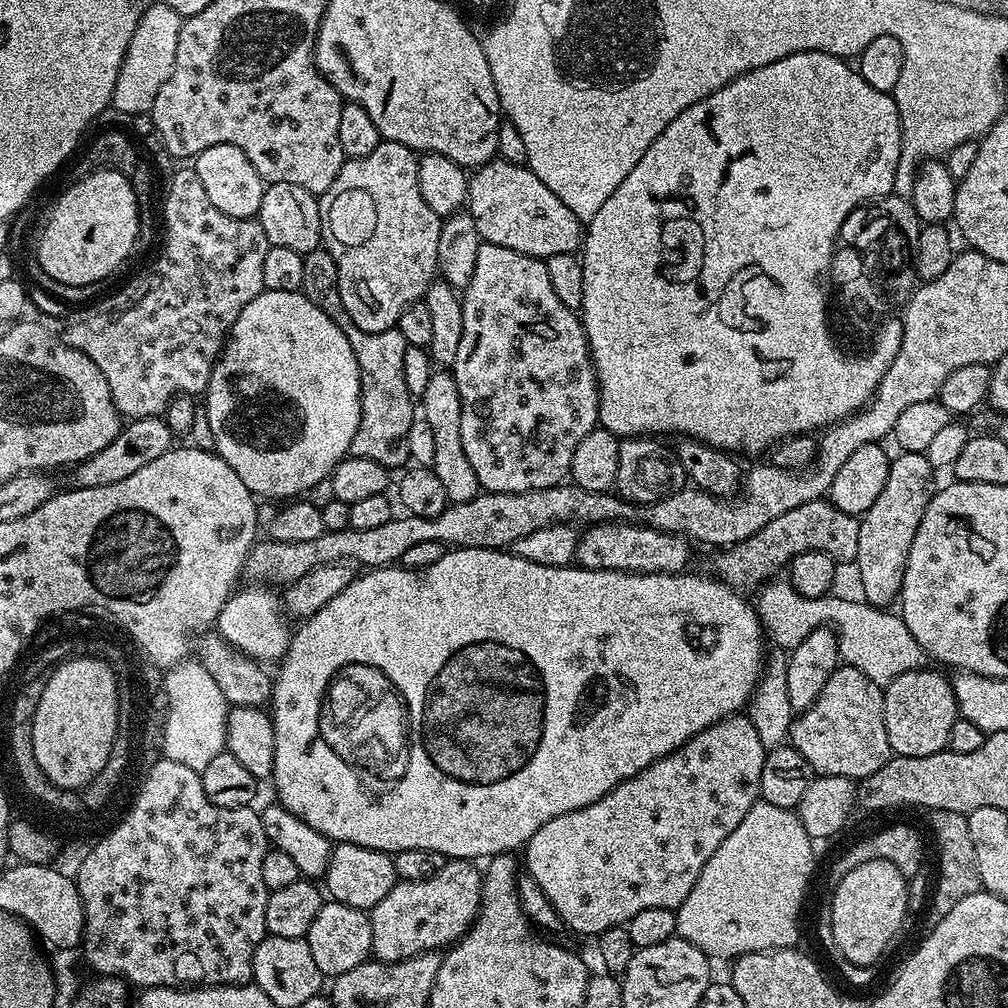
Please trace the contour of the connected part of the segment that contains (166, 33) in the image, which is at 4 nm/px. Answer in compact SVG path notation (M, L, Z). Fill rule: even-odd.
M153 2L140 15L134 38L130 38L130 46L118 70L118 82L114 82L113 109L117 108L124 116L151 113L154 98L158 98L158 90L162 90L170 74L174 74L174 58L178 58L178 34L183 25L182 17L167 2Z

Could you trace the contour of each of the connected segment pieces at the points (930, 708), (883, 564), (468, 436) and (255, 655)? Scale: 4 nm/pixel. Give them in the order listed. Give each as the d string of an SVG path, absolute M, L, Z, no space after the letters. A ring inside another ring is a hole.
M931 667L919 668L917 672L907 672L898 678L894 678L883 689L884 694L884 721L886 722L886 734L897 756L929 756L935 752L942 752L948 748L950 738L950 726L958 719L958 709L951 679L940 672L931 672Z
M902 452L896 456L889 463L886 483L877 501L859 519L858 554L854 561L864 592L863 599L883 608L899 597L910 545L926 506L936 493L936 469L927 460L925 453Z
M481 243L480 249L478 250L478 262L474 262L474 274L470 278L468 285L462 290L462 342L458 346L458 358L450 365L450 371L456 380L458 394L462 402L462 450L466 450L466 458L470 458L470 466L474 466L474 474L478 474L478 482L483 491L529 492L530 490L553 488L554 485L565 483L565 481L569 479L572 471L574 450L578 446L578 442L582 442L582 438L586 438L586 434L590 434L590 430L597 427L600 418L600 387L596 384L596 368L592 365L592 352L588 349L588 339L584 333L581 317L577 315L573 309L562 306L562 301L559 300L558 294L554 294L554 285L550 283L548 265L543 259L527 256L526 254L518 254L518 250L506 250L506 246L494 246L493 244Z
M256 586L248 590L233 591L232 596L222 606L220 617L214 625L218 635L227 642L230 647L259 662L273 660L279 662L284 658L284 652L288 648L290 628L284 625L285 613L282 609L282 600L279 595L272 593L268 586Z

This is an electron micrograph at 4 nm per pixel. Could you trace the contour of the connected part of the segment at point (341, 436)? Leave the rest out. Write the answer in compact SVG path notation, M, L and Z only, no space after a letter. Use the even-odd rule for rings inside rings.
M265 290L259 292L244 307L242 314L238 314L224 350L220 354L220 359L216 361L214 370L210 374L208 390L203 400L203 411L207 412L210 418L210 430L214 430L216 455L221 456L228 463L230 470L234 470L234 474L238 474L238 478L242 478L242 482L246 482L246 486L252 491L253 496L257 498L269 496L272 500L284 502L289 498L303 497L314 486L318 486L318 482L329 479L332 472L340 465L340 461L351 453L354 434L358 430L360 421L358 362L354 358L354 350L350 350L350 342L346 342L346 334L342 334L340 327L326 314L322 314L322 310L318 310L318 306L314 306L314 302L305 298L303 292L283 292L282 290L269 292Z

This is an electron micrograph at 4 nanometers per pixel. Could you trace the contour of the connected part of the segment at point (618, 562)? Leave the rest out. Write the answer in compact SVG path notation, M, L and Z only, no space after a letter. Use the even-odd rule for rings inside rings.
M615 520L612 524L594 524L579 533L576 542L575 563L590 570L614 570L615 572L665 572L675 574L689 567L693 545L685 537L674 532L663 532L627 520Z

